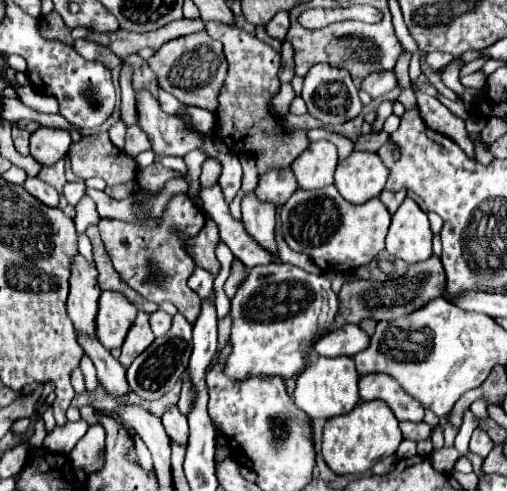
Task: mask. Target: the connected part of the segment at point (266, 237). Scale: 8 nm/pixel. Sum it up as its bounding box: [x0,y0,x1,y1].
[241,192,279,262]

